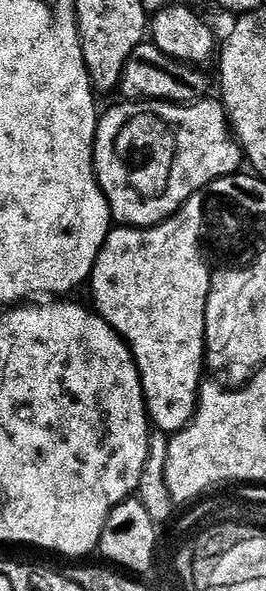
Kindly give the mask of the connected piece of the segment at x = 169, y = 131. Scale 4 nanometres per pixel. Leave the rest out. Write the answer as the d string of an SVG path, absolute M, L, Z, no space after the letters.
M205 96L198 102L146 102L143 100L120 100L117 106L112 106L108 111L99 115L96 124L96 143L92 149L92 165L96 167L96 179L102 188L102 192L108 201L108 207L112 213L113 219L124 228L147 228L157 226L159 222L166 221L173 214L178 213L190 200L190 196L207 191L212 183L217 182L219 178L231 178L237 172L240 162L245 161L244 152L240 148L240 143L236 141L235 134L232 133L232 127L228 121L228 113L224 111L224 103L219 100L213 100Z

